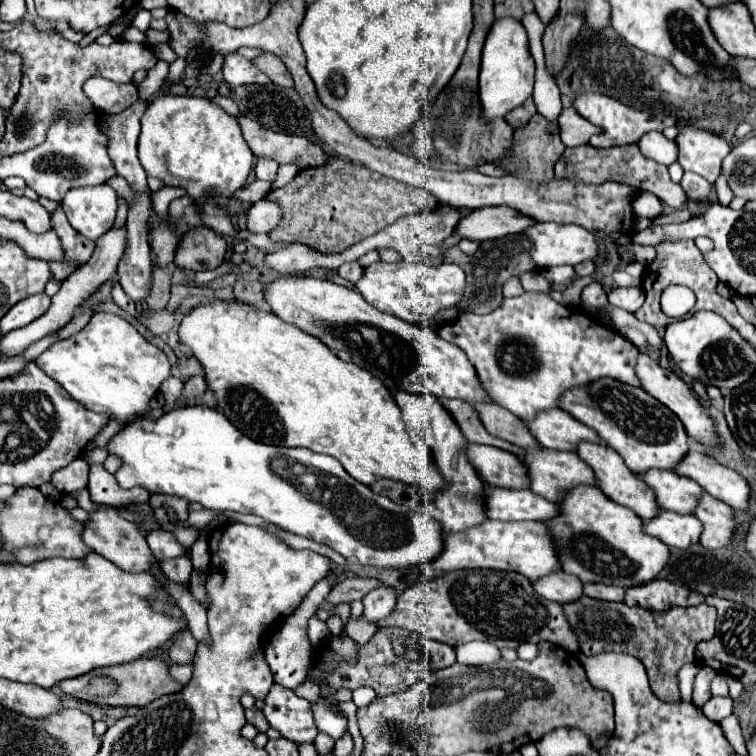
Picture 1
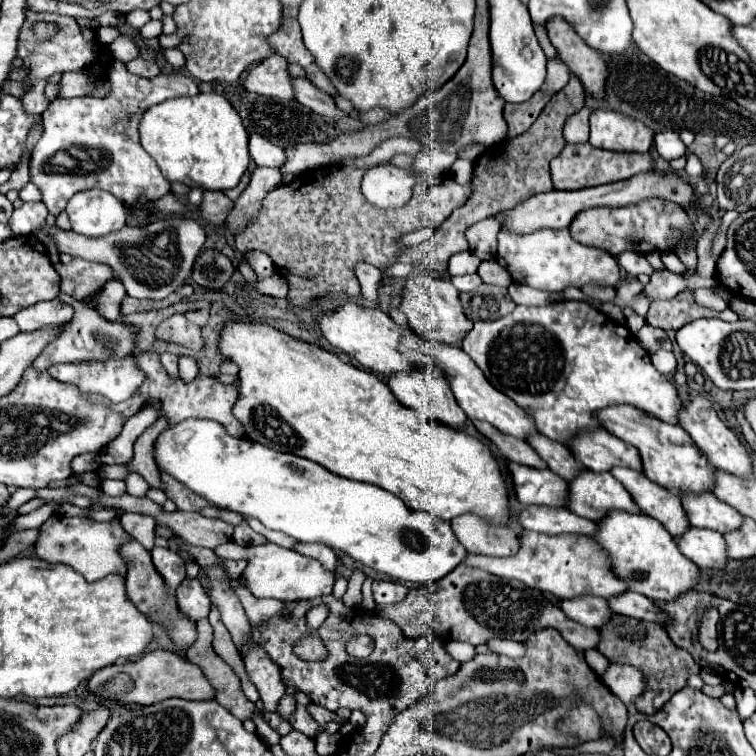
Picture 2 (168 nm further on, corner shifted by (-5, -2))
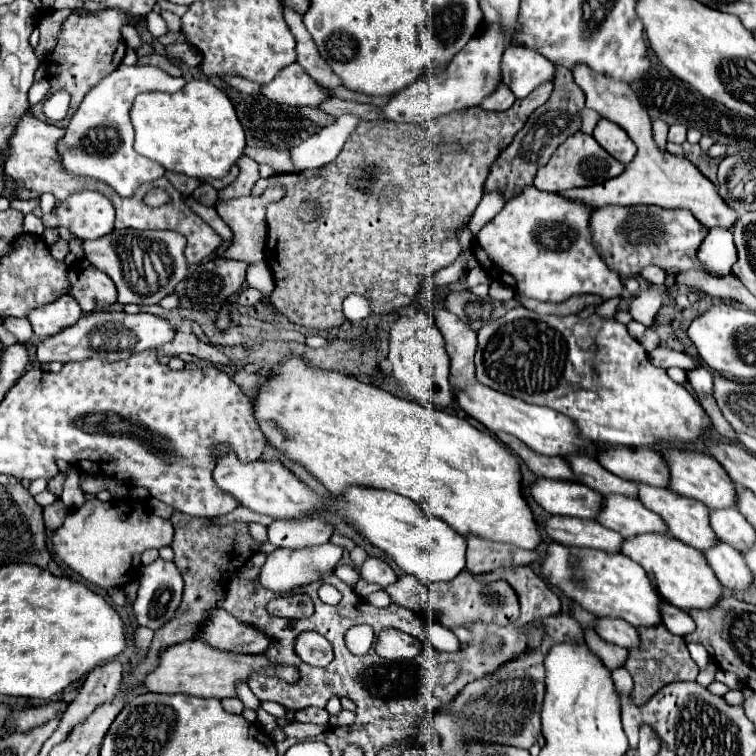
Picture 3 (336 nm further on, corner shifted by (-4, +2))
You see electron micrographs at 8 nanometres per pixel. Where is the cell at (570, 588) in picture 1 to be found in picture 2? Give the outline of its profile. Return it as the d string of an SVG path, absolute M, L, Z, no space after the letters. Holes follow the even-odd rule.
M593 595L559 599L557 607L569 619L575 619L577 623L593 627L593 629L599 629L599 625L603 625L603 621L607 621L607 613L611 613L607 601L603 597L593 597Z

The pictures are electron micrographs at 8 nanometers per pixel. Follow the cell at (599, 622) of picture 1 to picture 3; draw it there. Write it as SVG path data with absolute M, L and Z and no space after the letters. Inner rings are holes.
M664 625L658 627L646 627L646 629L638 629L642 635L642 645L638 649L630 649L628 653L628 661L626 661L626 669L632 673L634 677L634 691L632 697L636 703L646 703L648 697L652 697L658 689L662 689L668 683L674 681L694 681L698 675L698 665L692 661L686 643L682 637L672 635Z

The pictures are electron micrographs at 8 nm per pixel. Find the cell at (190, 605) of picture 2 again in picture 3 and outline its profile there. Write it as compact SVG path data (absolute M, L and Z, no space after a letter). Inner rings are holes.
M224 609L212 611L212 617L202 627L200 639L216 649L232 653L262 653L272 645L272 637L252 625L238 621Z

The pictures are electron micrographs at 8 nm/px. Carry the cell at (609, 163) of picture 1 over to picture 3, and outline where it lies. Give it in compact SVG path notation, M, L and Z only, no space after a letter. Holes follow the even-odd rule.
M578 131L574 133L574 137L568 137L556 151L554 157L550 157L550 161L538 169L536 177L534 177L534 185L540 191L550 191L550 193L560 193L566 189L574 189L574 187L588 187L588 185L598 185L606 179L618 177L624 171L624 165L620 161L614 161L610 157L610 153L606 153L594 137Z

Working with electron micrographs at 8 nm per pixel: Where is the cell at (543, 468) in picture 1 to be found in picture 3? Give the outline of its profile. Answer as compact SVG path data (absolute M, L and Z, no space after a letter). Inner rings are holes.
M606 495L604 507L596 521L612 531L618 531L626 539L644 533L668 535L666 523L656 513L648 511L638 499L622 495Z

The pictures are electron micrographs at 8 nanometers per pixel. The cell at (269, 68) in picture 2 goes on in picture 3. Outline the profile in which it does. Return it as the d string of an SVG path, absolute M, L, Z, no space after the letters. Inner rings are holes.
M298 63L288 65L274 77L274 81L262 87L264 95L276 103L286 105L308 105L318 107L322 101L332 97L332 91L318 85Z

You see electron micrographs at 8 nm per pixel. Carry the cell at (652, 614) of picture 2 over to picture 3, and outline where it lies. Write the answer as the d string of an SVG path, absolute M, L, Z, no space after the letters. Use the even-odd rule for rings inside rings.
M662 603L660 611L662 611L664 625L670 633L684 637L684 635L690 635L696 629L696 623L692 621L692 617L686 611L680 611L678 607L668 605L668 603Z

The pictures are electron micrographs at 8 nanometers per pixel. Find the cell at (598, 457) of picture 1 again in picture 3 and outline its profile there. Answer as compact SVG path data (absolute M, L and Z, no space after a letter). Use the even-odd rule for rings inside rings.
M638 485L638 489L640 489L638 499L642 501L642 505L664 519L664 523L670 529L670 535L674 535L682 543L686 543L686 545L702 551L702 553L712 549L718 543L718 537L710 527L710 509L704 503L700 503L696 499L682 497L670 489L658 489L658 487L648 487L648 485Z

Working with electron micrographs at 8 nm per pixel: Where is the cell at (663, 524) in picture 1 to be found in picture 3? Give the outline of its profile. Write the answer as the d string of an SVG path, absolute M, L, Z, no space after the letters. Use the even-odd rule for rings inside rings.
M718 543L714 549L704 553L710 567L714 569L716 577L720 579L720 583L736 593L742 593L750 587L752 583L752 571L748 569L746 561L742 559L742 553L738 553L736 549L730 549L730 545L726 543Z

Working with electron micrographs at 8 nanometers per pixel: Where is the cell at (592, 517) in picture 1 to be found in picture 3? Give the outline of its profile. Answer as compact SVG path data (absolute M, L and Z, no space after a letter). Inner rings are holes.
M638 535L624 539L622 553L636 561L648 573L652 585L656 585L656 591L664 597L664 601L682 611L712 609L724 597L722 585L708 565L706 557L670 535Z

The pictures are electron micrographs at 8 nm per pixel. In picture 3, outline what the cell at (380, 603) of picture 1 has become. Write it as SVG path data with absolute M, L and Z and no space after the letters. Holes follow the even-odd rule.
M366 557L366 561L360 567L360 573L362 573L364 581L378 583L380 587L386 587L392 581L396 581L396 575L394 575L392 567L378 557Z

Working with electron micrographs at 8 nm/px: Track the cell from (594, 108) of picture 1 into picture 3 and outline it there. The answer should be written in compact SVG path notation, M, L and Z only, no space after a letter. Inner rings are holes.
M600 119L596 129L594 129L594 139L620 163L628 165L634 159L636 145L634 141L626 135L624 129L620 129L616 123Z

